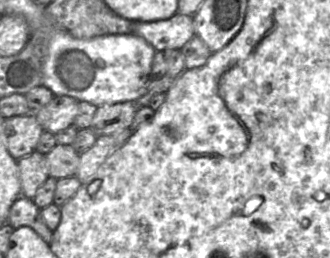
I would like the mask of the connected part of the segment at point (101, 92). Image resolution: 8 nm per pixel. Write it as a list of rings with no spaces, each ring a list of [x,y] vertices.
[[[55,28],[42,68],[42,85],[55,96],[71,96],[97,107],[135,101],[144,93],[151,80],[155,52],[148,42],[135,34],[78,39],[64,29]]]

